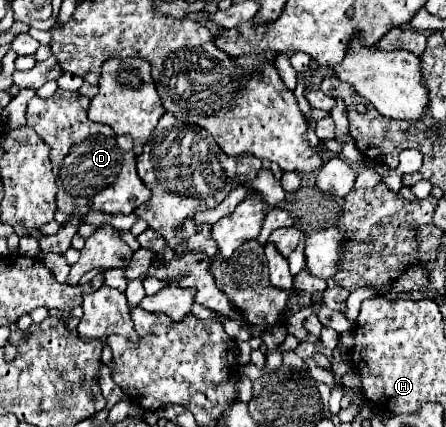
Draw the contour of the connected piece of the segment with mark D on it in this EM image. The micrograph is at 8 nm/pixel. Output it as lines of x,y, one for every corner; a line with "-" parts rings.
58,89
50,99
34,97
28,103
28,125
50,145
52,165
56,173
56,205
68,215
86,215
88,211
122,213
128,215
152,193
136,173
136,155
132,151
130,137
118,137
108,125
100,125
88,119
90,99
80,93
68,93

